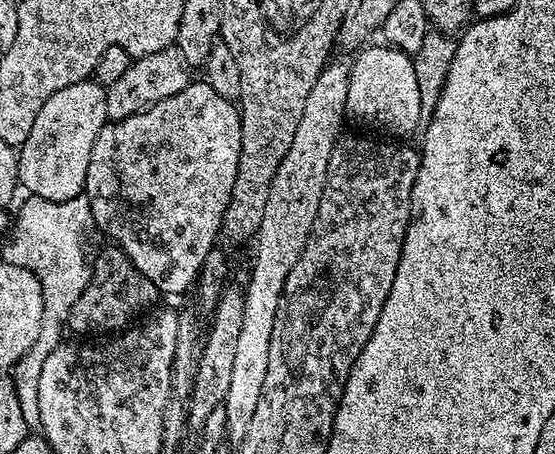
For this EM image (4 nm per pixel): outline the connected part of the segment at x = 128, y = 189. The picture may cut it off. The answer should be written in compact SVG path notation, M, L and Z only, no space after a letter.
M195 79L177 95L169 99L161 99L156 105L150 105L139 113L129 115L120 121L112 121L103 126L93 143L93 155L89 155L89 171L85 195L91 201L91 220L107 237L112 237L114 244L122 249L130 261L159 289L160 294L183 293L196 284L202 265L211 249L216 248L217 239L220 240L221 230L224 228L223 216L229 207L230 197L233 195L233 185L237 180L238 164L241 160L242 145L242 115L240 106L234 101L222 97L207 84L206 80Z

